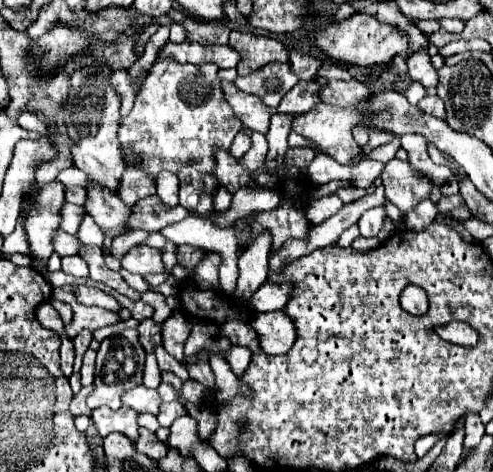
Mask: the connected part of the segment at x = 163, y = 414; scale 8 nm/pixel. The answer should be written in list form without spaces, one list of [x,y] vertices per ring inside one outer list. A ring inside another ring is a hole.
[[[170,402],[170,404],[162,404],[160,406],[160,414],[158,414],[158,422],[160,426],[170,426],[178,416],[182,416],[186,412],[186,408],[180,402]]]

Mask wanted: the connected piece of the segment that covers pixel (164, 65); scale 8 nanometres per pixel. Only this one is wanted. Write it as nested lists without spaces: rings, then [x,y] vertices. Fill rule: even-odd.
[[[160,58],[154,62],[136,96],[132,112],[120,120],[118,138],[126,168],[146,170],[154,182],[160,172],[172,170],[174,162],[186,164],[188,160],[196,160],[200,172],[210,174],[214,170],[212,148],[220,146],[228,150],[232,138],[242,128],[236,114],[222,98],[216,72],[218,66],[214,64],[180,64],[172,58]],[[138,156],[142,156],[142,162],[136,162]]]

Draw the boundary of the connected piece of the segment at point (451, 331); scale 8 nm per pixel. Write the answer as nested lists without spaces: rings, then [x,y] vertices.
[[[450,322],[446,326],[436,326],[434,330],[442,340],[454,342],[454,344],[464,344],[464,346],[474,346],[476,344],[476,332],[466,324],[466,322]]]

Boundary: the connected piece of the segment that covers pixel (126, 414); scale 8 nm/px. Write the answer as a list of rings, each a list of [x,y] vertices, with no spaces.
[[[106,406],[92,410],[92,422],[98,430],[98,434],[104,438],[110,432],[122,432],[126,434],[132,442],[138,438],[138,422],[136,422],[136,412],[130,410],[128,406],[120,406],[118,410],[110,410]]]

